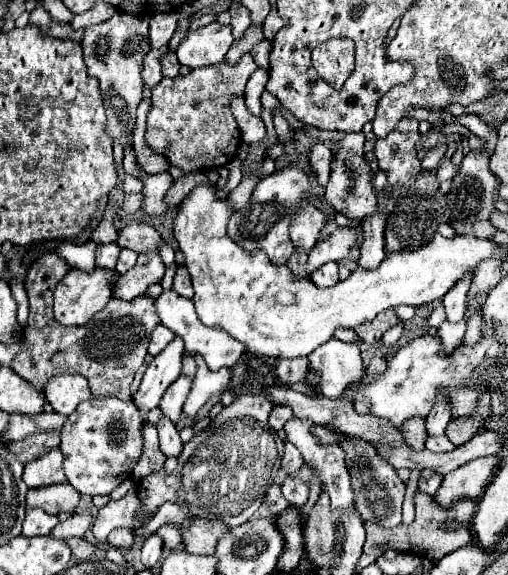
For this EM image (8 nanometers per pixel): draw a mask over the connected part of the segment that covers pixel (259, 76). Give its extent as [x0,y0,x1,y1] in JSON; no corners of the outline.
[245,69,269,117]

